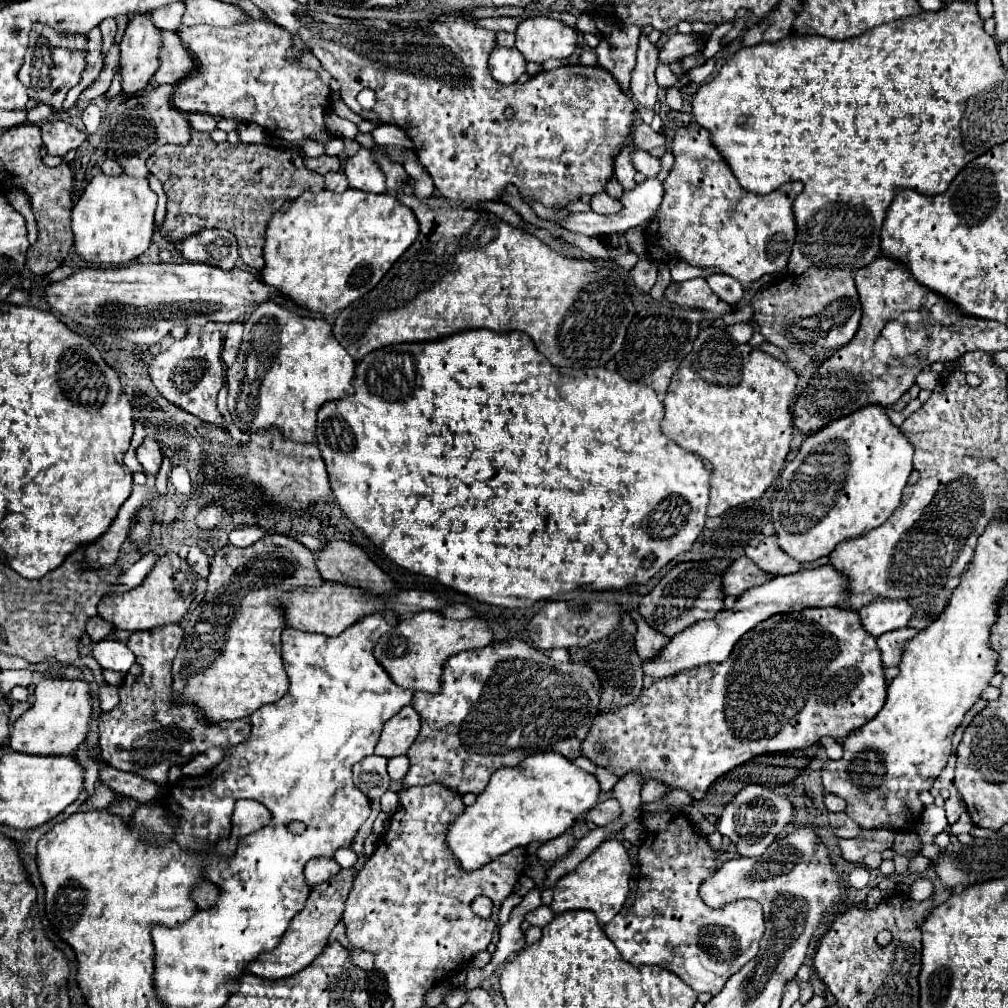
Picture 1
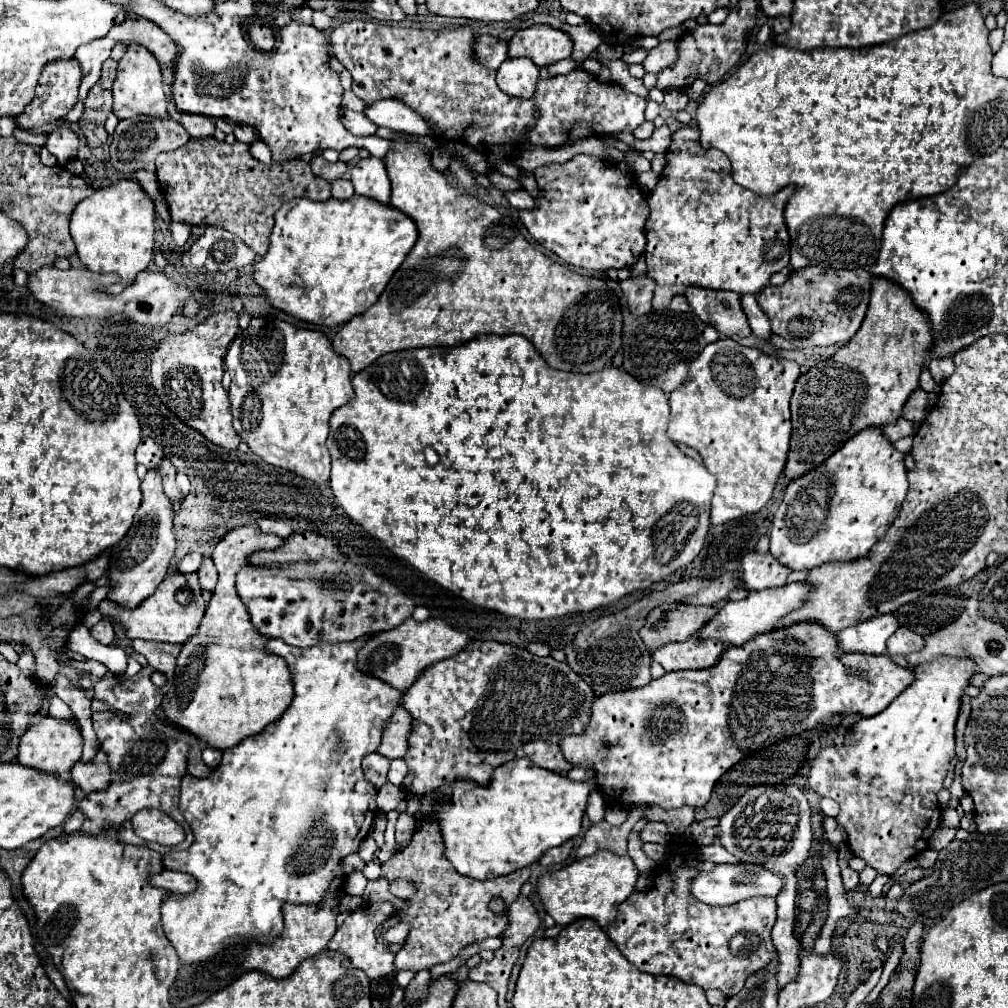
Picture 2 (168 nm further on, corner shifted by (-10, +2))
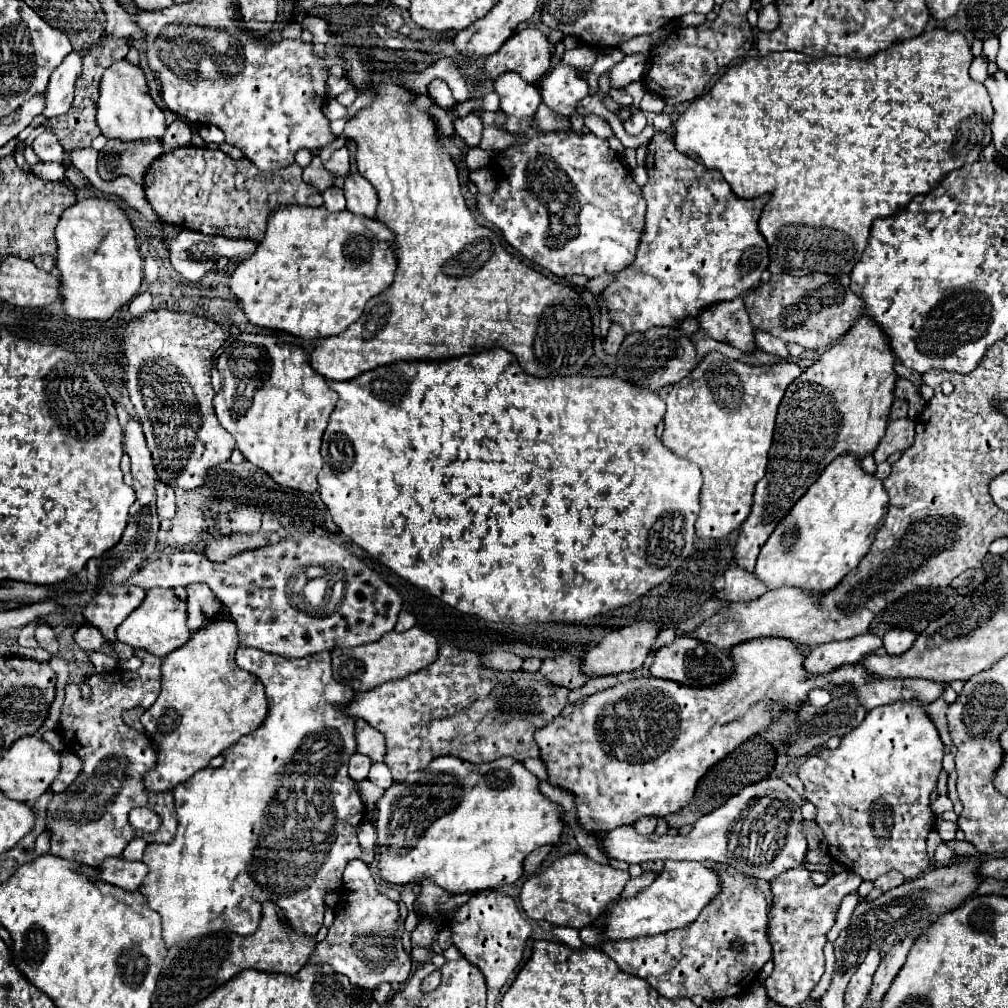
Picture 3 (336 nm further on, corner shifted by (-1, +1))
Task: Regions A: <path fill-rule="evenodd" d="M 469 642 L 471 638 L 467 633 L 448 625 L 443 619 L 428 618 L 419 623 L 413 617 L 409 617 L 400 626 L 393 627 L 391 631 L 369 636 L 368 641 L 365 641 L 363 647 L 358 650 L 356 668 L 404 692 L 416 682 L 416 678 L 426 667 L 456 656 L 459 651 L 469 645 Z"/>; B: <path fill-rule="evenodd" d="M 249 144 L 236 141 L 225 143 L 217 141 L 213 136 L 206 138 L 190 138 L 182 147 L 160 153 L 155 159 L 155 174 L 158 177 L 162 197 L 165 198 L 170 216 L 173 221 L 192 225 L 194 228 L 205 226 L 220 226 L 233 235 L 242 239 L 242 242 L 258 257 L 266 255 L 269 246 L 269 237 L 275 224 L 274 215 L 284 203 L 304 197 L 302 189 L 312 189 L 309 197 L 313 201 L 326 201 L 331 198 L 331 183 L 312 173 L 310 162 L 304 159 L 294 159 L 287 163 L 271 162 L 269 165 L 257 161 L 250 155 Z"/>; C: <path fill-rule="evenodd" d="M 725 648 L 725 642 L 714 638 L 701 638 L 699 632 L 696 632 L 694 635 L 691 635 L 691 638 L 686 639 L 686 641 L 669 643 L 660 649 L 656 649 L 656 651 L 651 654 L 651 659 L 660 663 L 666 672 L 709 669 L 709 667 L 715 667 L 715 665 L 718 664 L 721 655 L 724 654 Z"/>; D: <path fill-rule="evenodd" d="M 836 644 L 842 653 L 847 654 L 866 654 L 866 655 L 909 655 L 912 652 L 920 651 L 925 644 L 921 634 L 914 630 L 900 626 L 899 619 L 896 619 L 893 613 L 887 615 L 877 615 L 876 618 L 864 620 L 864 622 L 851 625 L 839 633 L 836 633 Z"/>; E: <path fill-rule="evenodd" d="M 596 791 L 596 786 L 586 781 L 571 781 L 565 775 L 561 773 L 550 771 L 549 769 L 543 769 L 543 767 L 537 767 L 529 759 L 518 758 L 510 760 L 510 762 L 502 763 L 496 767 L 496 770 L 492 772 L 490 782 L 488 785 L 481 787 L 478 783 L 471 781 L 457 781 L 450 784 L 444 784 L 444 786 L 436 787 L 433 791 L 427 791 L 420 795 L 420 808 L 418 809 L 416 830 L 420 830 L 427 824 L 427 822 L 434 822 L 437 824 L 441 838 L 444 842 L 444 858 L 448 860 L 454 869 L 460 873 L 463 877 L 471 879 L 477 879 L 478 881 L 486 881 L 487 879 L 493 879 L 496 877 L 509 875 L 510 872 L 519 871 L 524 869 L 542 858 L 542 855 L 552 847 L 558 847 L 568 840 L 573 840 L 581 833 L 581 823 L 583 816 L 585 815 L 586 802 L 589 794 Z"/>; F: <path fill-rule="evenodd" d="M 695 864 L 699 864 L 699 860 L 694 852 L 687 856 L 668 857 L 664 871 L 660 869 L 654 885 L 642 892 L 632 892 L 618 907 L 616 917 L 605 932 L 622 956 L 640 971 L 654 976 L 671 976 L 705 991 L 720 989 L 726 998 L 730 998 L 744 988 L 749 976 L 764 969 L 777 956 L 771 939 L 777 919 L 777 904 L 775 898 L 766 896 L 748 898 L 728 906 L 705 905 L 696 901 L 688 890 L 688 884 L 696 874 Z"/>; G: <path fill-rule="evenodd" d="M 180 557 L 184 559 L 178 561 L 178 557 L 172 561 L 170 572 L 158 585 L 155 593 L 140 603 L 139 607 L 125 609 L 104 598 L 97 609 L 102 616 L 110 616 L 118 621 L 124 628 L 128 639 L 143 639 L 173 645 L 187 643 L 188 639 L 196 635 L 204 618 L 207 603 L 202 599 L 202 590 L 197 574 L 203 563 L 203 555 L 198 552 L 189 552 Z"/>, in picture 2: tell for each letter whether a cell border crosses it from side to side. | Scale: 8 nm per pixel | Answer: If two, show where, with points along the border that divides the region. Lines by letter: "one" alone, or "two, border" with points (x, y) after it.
A: one
B: one
C: one
D: two, border (901, 626), (887, 639), (887, 653)
E: one
F: one
G: two, border (170, 571), (175, 570), (184, 574), (196, 573)

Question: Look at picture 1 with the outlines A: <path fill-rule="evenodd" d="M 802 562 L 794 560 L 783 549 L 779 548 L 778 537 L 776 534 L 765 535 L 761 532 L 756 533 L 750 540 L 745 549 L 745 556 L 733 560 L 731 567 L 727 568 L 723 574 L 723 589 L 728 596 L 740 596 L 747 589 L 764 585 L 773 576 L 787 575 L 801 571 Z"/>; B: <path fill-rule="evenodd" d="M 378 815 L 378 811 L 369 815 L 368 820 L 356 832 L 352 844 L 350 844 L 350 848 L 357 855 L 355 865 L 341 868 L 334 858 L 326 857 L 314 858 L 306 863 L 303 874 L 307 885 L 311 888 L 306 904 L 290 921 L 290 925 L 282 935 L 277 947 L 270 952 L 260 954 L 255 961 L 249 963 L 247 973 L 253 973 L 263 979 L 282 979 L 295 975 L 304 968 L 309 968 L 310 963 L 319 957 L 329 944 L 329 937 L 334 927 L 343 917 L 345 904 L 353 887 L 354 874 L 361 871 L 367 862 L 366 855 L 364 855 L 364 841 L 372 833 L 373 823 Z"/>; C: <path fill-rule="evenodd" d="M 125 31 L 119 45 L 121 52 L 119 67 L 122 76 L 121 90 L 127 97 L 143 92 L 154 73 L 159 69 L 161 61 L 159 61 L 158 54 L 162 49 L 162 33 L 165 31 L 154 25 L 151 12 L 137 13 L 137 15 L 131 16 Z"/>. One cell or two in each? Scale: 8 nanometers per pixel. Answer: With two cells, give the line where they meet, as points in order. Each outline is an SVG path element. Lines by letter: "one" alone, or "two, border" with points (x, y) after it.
A: two, border (745, 556), (759, 568), (772, 576)
B: two, border (340, 867), (336, 874), (311, 888)
C: one

